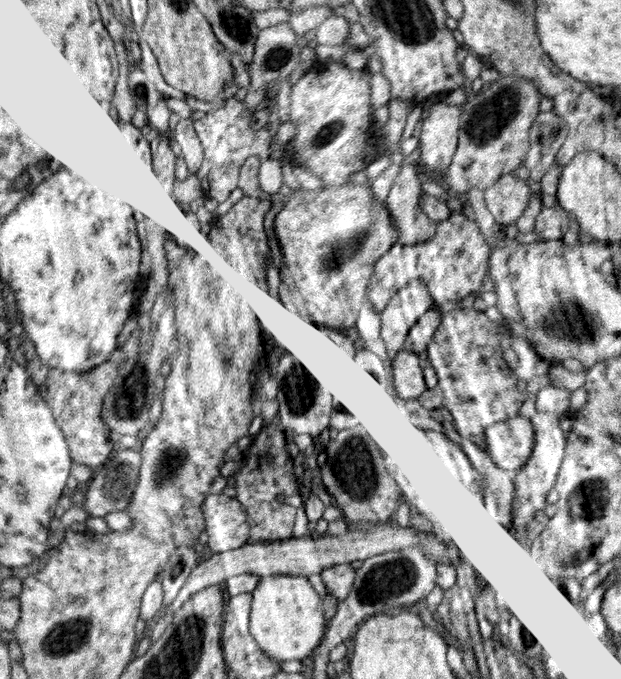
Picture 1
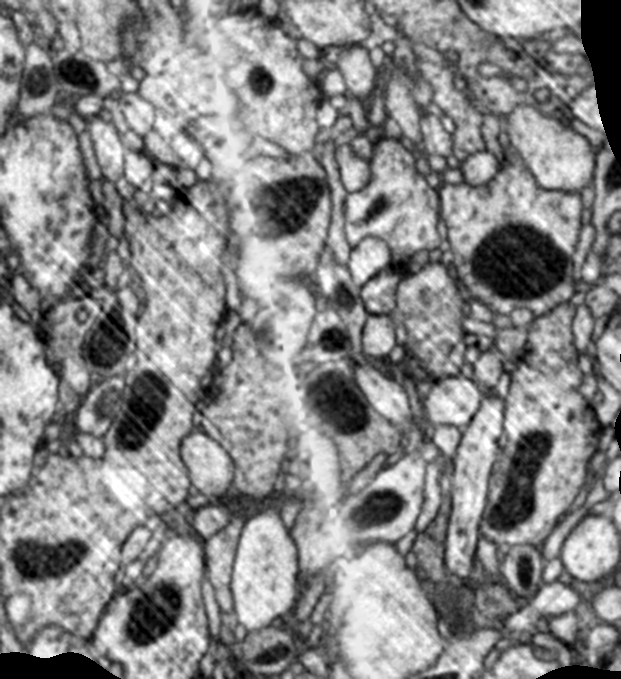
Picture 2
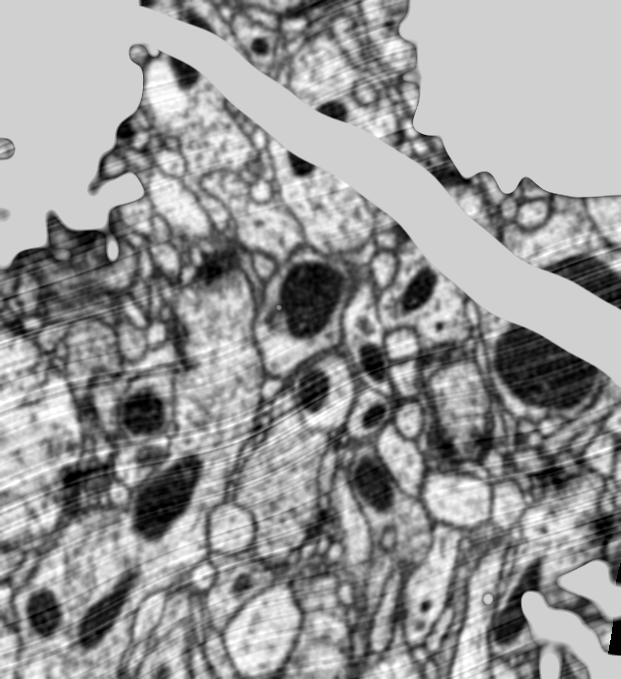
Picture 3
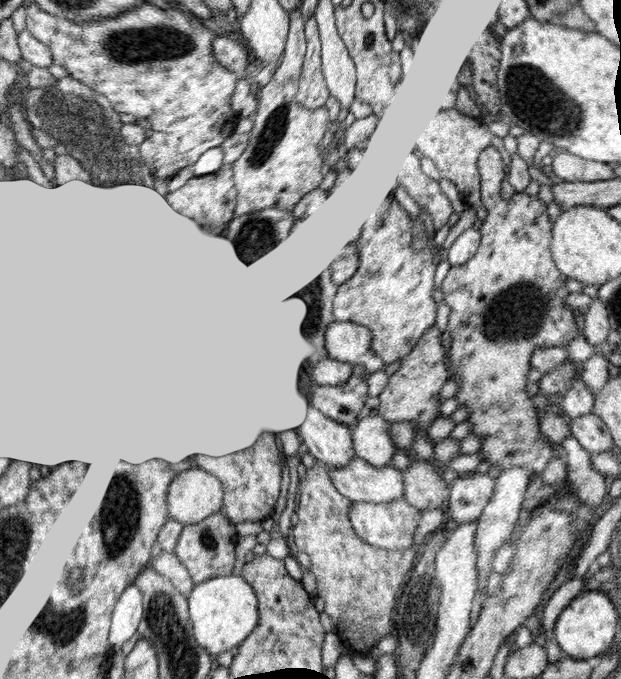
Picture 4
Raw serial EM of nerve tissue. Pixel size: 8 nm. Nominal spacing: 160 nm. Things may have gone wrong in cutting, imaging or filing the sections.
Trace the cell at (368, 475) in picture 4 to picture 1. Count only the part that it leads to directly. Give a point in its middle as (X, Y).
(511, 441)

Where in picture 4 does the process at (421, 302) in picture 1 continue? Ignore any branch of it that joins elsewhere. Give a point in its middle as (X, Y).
(349, 343)

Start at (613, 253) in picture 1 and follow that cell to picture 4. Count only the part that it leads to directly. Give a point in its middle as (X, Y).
(508, 301)

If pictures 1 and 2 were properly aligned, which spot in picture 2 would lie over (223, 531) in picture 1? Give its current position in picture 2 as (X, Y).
(201, 472)

